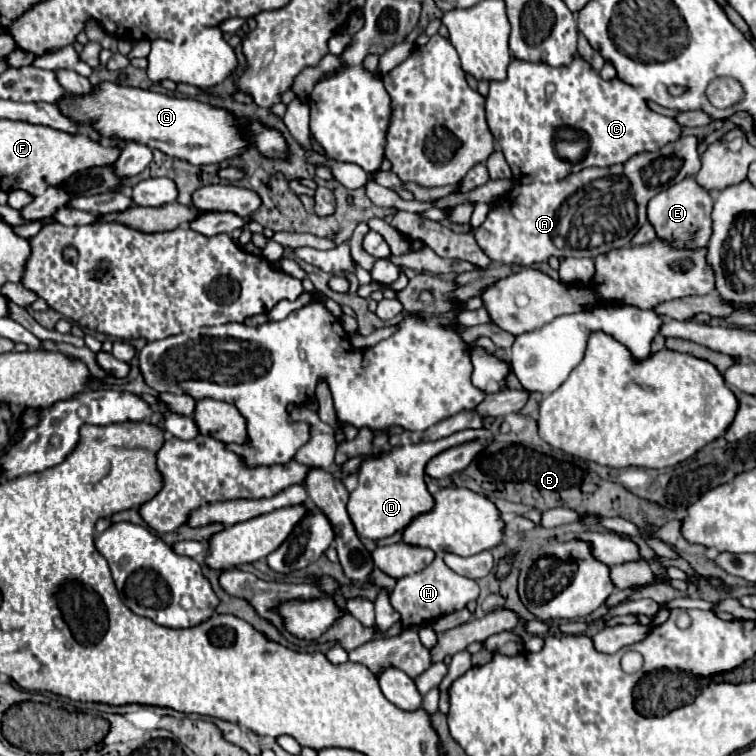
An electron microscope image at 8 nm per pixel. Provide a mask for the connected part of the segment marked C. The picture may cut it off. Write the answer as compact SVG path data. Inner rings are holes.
M576 57L568 67L530 65L528 61L514 59L508 67L508 77L504 81L490 83L490 93L486 97L486 119L516 181L554 183L554 181L568 177L574 171L578 173L586 167L618 165L618 163L628 161L636 153L658 151L666 143L676 141L680 137L680 125L672 117L662 117L654 113L646 102L648 101L638 91L634 91L634 87L626 85L624 81L618 81L618 79L604 81L580 57ZM560 129L576 129L588 135L588 151L584 153L584 159L580 159L578 163L560 159L556 155L554 137L556 137L556 131Z

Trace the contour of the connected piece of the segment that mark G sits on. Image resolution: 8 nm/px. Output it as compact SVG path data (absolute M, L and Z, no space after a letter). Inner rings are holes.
M98 83L86 95L70 95L60 99L58 109L78 125L90 125L102 137L118 141L136 141L150 149L158 149L170 157L184 159L192 165L220 163L238 155L246 141L240 137L234 117L226 109L200 103L186 97L168 97L154 91L124 87L118 83Z

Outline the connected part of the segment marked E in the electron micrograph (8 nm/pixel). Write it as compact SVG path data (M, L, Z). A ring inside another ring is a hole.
M686 177L684 181L660 191L656 197L648 203L648 221L652 223L656 237L666 241L674 249L702 249L710 241L712 233L712 199L706 189L702 189L696 179Z

